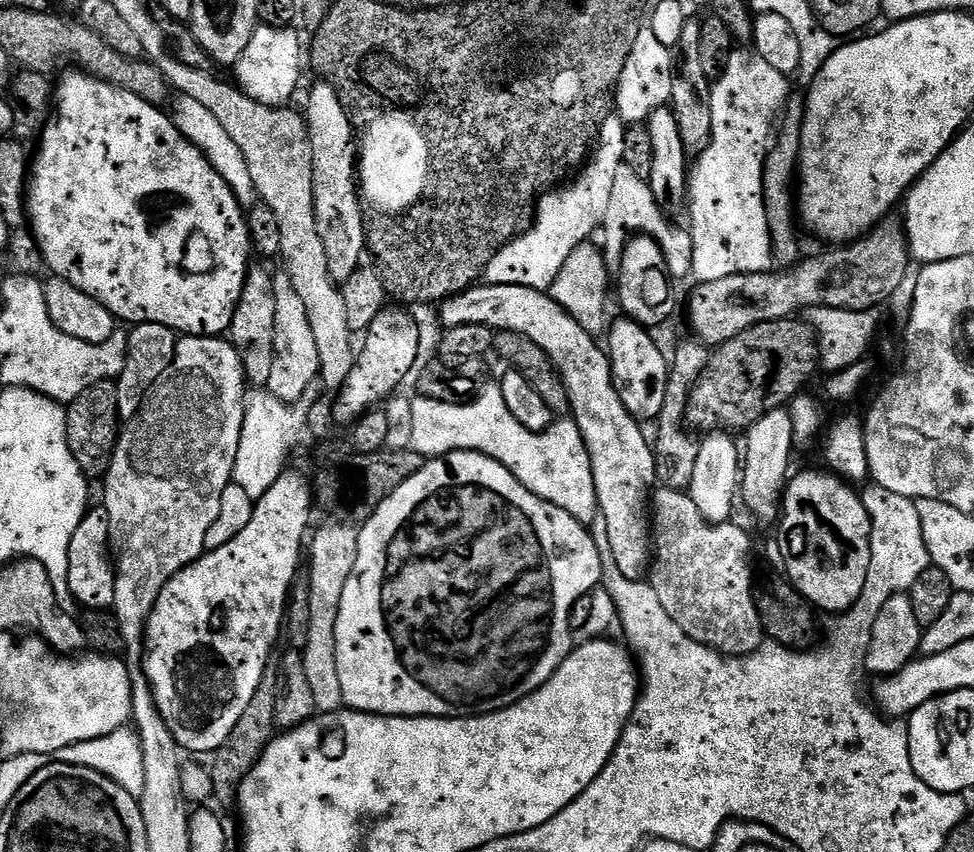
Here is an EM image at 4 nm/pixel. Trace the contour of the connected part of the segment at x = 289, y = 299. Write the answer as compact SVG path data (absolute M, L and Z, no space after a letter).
M286 274L275 277L274 298L274 370L270 370L266 391L283 404L293 405L304 398L302 396L312 383L317 383L320 374L318 346L314 343L314 332L310 330L310 318L306 318L306 306L302 306L302 298L298 298L298 290L294 290Z

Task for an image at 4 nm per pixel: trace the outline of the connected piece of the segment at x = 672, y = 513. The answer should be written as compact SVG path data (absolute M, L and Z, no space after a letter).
M657 487L650 498L653 525L653 562L649 584L665 607L666 614L678 626L702 645L713 648L725 656L746 656L760 648L765 631L758 614L755 578L750 566L752 542L749 534L736 522L712 524L699 513L692 496L687 491Z

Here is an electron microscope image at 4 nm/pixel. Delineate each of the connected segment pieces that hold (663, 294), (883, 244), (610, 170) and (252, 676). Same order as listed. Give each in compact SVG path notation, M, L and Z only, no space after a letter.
M636 234L629 239L624 247L624 253L620 259L618 279L615 281L614 292L620 295L620 308L627 319L635 324L641 324L643 328L656 330L659 324L668 320L672 312L672 288L668 274L668 263L664 261L664 252L658 246L653 236Z
M888 218L883 221L879 226L872 229L867 236L849 243L847 246L837 247L835 250L828 250L832 252L820 252L817 256L812 256L801 259L796 267L789 269L788 271L777 271L776 276L772 276L771 271L766 272L743 272L737 276L727 276L726 278L718 278L718 282L706 282L705 284L697 283L696 289L692 292L692 297L688 300L688 320L692 323L691 335L695 339L699 340L702 344L709 346L719 346L730 342L730 338L734 338L738 334L742 334L742 330L746 330L750 326L758 326L762 322L774 322L775 320L786 320L797 315L796 312L800 307L804 310L809 310L816 307L834 307L834 308L845 308L848 311L864 311L870 310L872 307L878 307L883 305L886 300L890 299L896 291L904 284L904 279L908 276L908 264L910 265L910 253L908 251L908 234L904 230L904 225L899 219L892 220Z
M609 114L600 127L600 135L596 137L594 147L591 149L590 157L583 165L579 175L573 182L567 183L564 190L550 190L541 195L537 208L535 209L535 219L531 228L523 232L520 236L515 236L486 266L483 279L489 284L513 284L514 286L530 286L541 290L551 289L554 278L558 278L558 270L562 270L562 265L566 263L566 258L574 254L578 245L593 239L592 235L597 235L598 229L603 225L606 205L610 203L610 194L614 190L614 174L618 166L624 164L623 144L626 125L619 116Z
M285 470L264 496L255 501L255 506L254 514L250 518L250 526L246 526L246 530L242 530L242 534L238 534L238 538L230 538L230 542L226 542L226 546L218 546L205 551L200 559L183 568L178 574L174 574L174 578L170 578L170 582L166 582L162 594L158 594L158 602L154 602L154 610L150 614L144 631L144 673L150 682L154 700L158 702L158 710L162 714L170 734L174 734L177 744L185 753L215 754L222 746L222 742L226 742L226 738L230 738L230 730L234 730L238 718L242 718L242 710L246 710L250 698L254 698L254 690L258 690L258 682L262 682L264 673L269 671L268 655L271 654L276 639L282 636L282 625L286 620L286 605L290 599L292 579L302 568L302 549L306 544L304 531L308 528L308 515L311 514L312 508L314 509L314 492L310 487L309 477L307 480L300 472Z

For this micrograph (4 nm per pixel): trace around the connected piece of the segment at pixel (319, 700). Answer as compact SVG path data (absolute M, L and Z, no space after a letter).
M331 522L332 524L324 524L316 532L316 537L311 537L310 547L306 552L306 571L308 574L308 586L310 588L310 622L308 623L308 637L304 643L304 666L306 668L306 682L310 682L310 690L314 690L314 702L316 703L317 713L338 712L345 707L342 698L342 682L338 682L338 654L336 653L336 627L338 626L338 610L342 606L342 590L346 590L346 582L350 578L350 574L354 570L354 562L358 558L358 532L353 525L347 522Z

